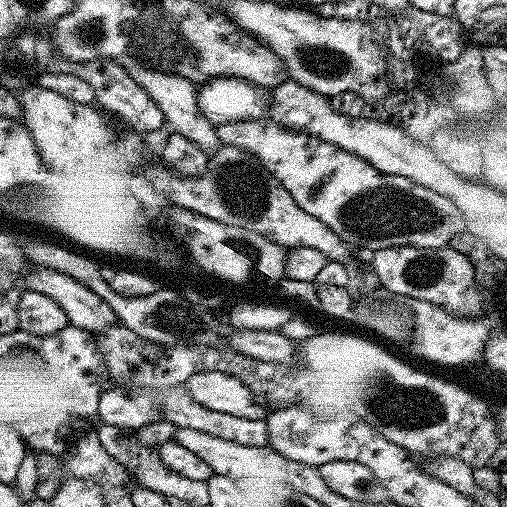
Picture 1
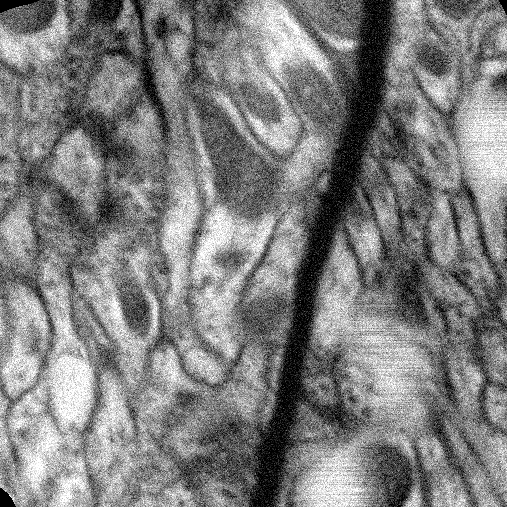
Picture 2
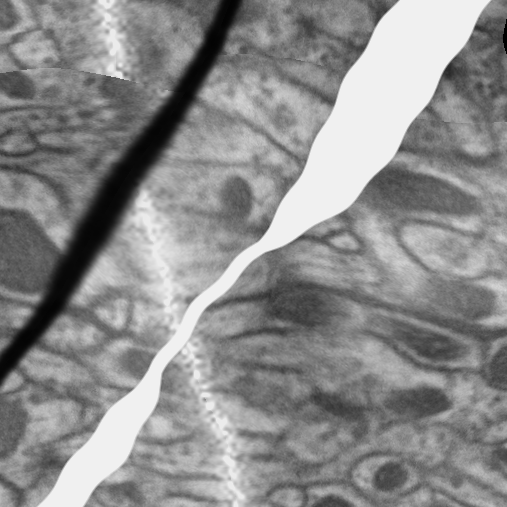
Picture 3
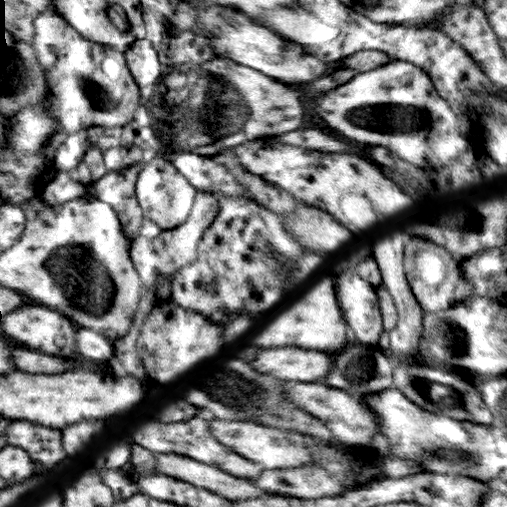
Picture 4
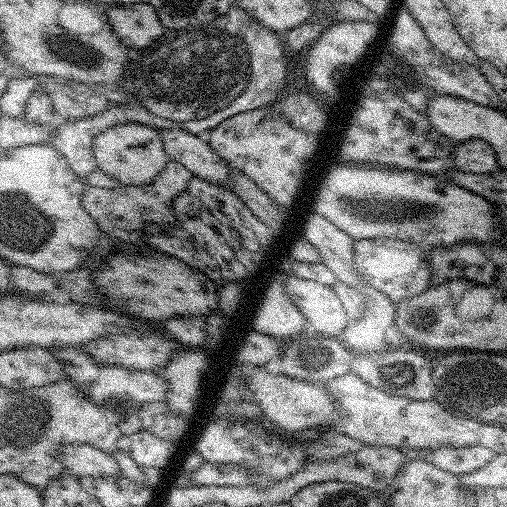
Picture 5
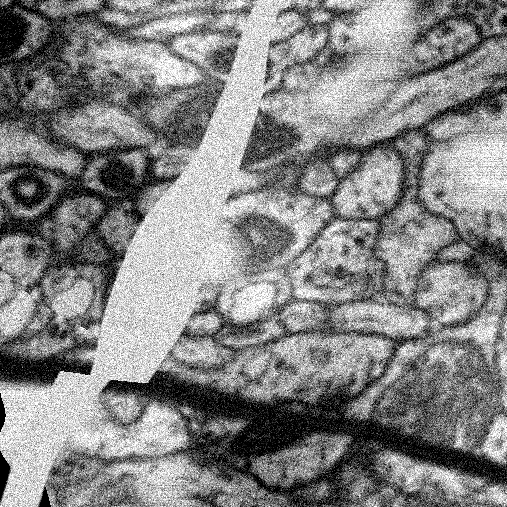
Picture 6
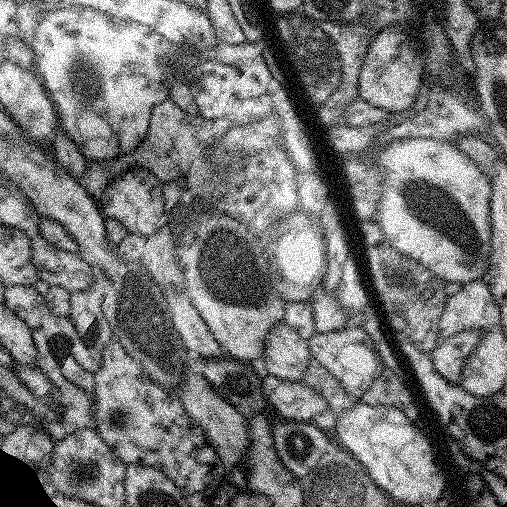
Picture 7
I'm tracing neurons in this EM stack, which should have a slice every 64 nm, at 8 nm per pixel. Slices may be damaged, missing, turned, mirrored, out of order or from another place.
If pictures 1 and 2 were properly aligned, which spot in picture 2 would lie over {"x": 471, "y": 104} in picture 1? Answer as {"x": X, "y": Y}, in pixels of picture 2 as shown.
{"x": 88, "y": 149}

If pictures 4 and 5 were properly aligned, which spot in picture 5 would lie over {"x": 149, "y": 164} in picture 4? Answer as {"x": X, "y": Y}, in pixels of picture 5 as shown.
{"x": 118, "y": 125}

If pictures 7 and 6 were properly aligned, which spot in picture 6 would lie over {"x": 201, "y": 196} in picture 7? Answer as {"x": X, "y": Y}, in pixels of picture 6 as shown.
{"x": 325, "y": 232}

